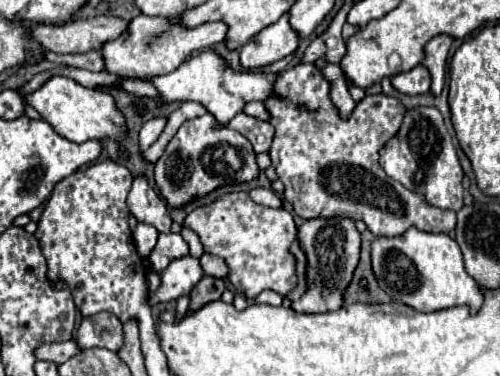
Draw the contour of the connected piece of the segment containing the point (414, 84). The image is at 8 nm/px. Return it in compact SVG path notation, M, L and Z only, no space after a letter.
M419 64L419 66L415 66L415 68L409 70L409 72L395 74L395 76L391 78L391 84L393 84L399 92L403 92L403 94L411 94L411 96L415 96L415 94L425 94L425 92L429 92L429 88L431 88L431 74L429 74L429 70L427 70L423 64Z

